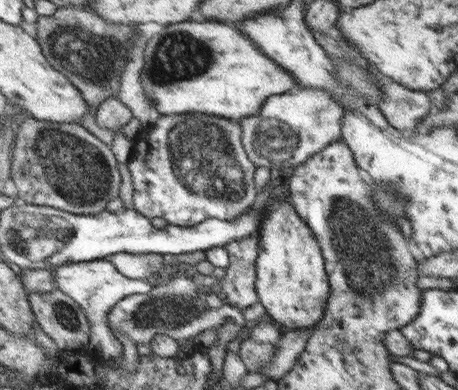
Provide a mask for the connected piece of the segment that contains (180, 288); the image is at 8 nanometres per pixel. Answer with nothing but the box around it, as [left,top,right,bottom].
[108,276,245,345]

